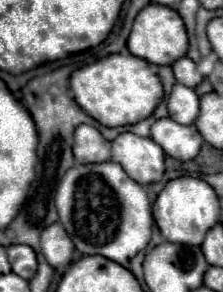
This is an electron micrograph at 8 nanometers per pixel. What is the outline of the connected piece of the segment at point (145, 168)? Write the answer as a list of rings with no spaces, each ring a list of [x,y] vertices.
[[[124,132],[112,142],[112,158],[110,160],[118,162],[126,170],[126,174],[130,174],[130,178],[134,178],[138,184],[158,182],[164,174],[164,150],[152,138],[140,138],[132,132]]]

